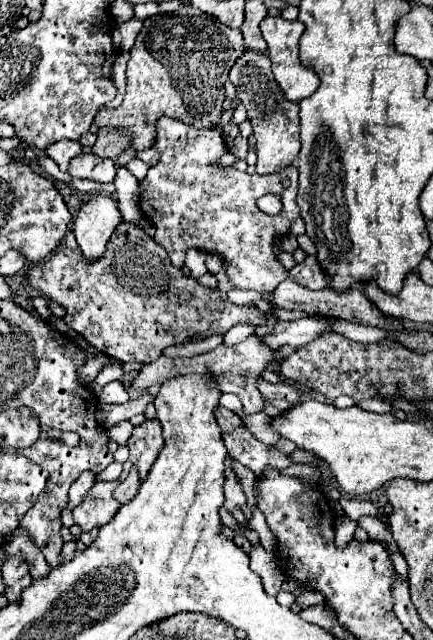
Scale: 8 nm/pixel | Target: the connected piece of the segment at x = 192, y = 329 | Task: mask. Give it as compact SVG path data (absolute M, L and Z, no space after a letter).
M127 222L115 228L103 260L87 264L79 248L59 248L49 260L27 270L27 282L65 308L63 320L69 328L105 356L121 362L149 364L167 346L177 346L195 336L225 334L239 322L249 322L255 328L265 326L261 310L237 306L225 292L201 286L185 276L167 260L167 252L155 238Z

